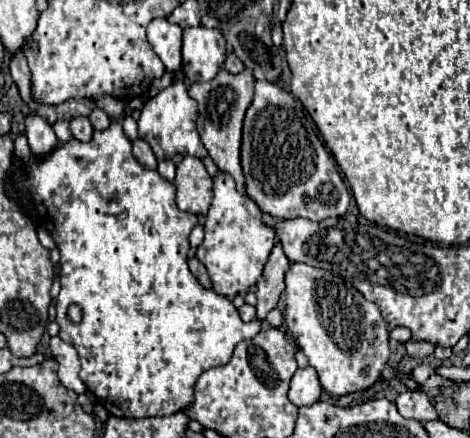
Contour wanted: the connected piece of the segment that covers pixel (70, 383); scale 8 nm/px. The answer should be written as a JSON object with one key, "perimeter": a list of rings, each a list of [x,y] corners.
{"perimeter":[[[53,336],[49,342],[49,348],[53,352],[53,358],[59,362],[59,380],[63,382],[65,388],[83,394],[87,392],[87,386],[79,378],[79,356],[75,348],[67,342],[63,342],[59,336]]]}

